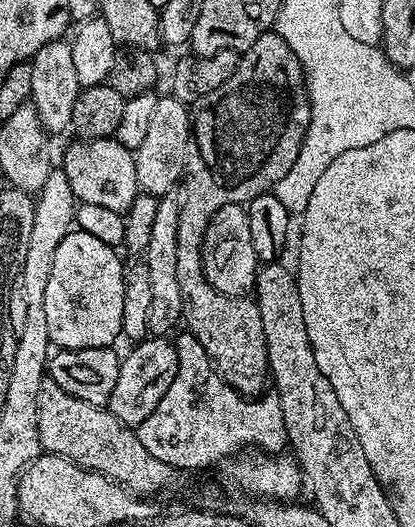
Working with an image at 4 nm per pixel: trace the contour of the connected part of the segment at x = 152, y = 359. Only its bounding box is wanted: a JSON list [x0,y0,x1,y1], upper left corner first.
[106,335,178,427]

